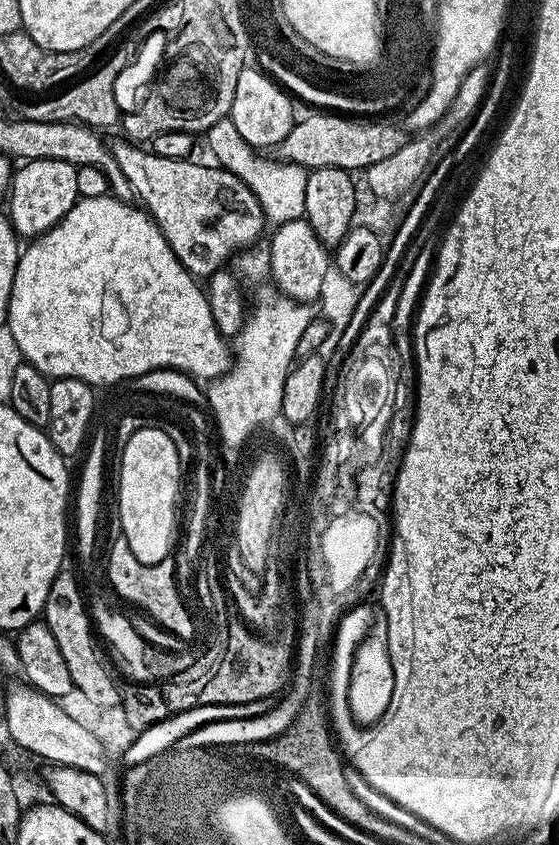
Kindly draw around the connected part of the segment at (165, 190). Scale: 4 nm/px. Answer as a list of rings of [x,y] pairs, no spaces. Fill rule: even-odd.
[[[127,138],[119,139],[114,142],[112,140],[110,144],[119,169],[129,179],[139,203],[162,230],[166,242],[170,242],[170,250],[174,250],[178,262],[186,266],[190,275],[207,278],[215,271],[223,269],[241,250],[259,241],[256,239],[263,234],[264,228],[266,229],[264,211],[258,198],[252,193],[250,186],[242,182],[242,178],[227,172],[223,166],[211,168],[208,164],[195,164],[195,159],[192,158],[187,160],[166,158]]]

